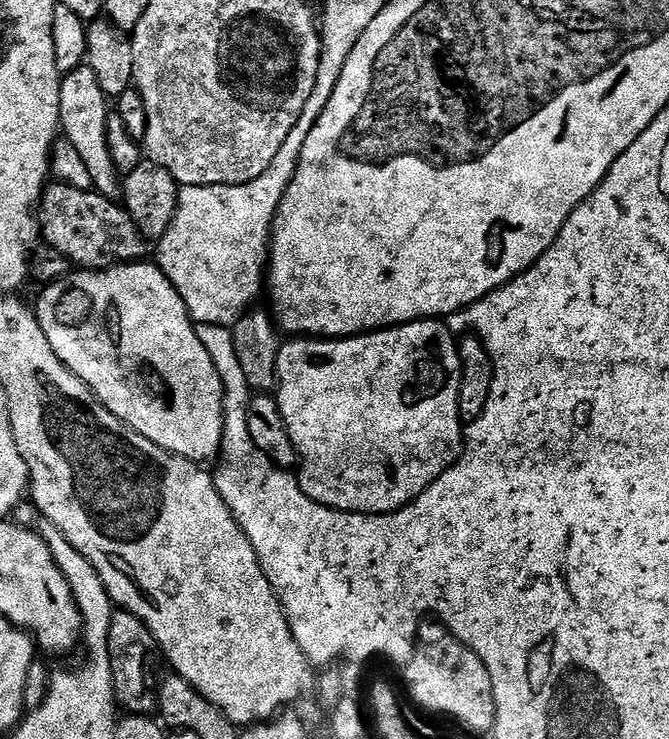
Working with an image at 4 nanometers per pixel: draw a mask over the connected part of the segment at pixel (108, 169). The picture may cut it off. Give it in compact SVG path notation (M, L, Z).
M81 66L67 73L60 81L60 131L78 150L82 161L90 173L93 189L101 192L108 200L119 201L122 196L122 180L114 162L110 162L110 146L106 138L106 122L110 115L110 100L105 96L94 70Z

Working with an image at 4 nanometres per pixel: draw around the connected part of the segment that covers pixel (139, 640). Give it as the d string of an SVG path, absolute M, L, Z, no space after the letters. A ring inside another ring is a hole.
M123 610L113 611L110 622L110 666L116 687L116 699L121 709L132 714L152 714L157 711L156 693L160 691L162 653L150 630L134 614Z

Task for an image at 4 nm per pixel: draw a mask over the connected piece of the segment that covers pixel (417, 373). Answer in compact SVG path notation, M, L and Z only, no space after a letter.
M439 319L430 320L412 320L408 324L397 324L394 328L381 328L375 332L366 332L359 336L350 336L347 338L292 338L287 342L281 343L280 353L277 356L276 370L276 386L274 395L278 406L282 410L282 418L286 422L286 430L290 430L290 442L294 442L294 450L298 457L298 479L300 481L300 489L310 497L314 502L318 502L327 508L333 508L339 512L357 512L358 514L366 514L367 516L384 516L387 512L396 512L400 508L404 508L412 501L417 500L420 495L430 487L437 478L443 474L448 468L451 468L460 458L460 453L464 451L464 430L465 425L460 419L460 411L458 410L458 390L460 389L460 349L458 347L457 337L454 335L447 323L441 322Z

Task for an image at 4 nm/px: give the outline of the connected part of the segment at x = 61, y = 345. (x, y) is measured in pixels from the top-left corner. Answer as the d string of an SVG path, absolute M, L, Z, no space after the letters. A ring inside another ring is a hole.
M137 262L120 264L117 268L106 268L103 272L72 270L61 280L47 285L41 292L44 293L41 294L40 301L34 304L34 311L37 322L42 326L42 334L46 334L50 346L54 346L54 354L58 354L61 362L96 395L96 399L102 406L106 406L106 410L110 410L110 414L114 414L126 426L142 434L142 438L150 438L154 446L173 452L176 456L197 462L215 461L219 457L220 443L224 437L224 387L218 378L218 370L214 370L214 362L210 362L210 354L206 346L198 342L196 324L189 318L178 290L174 290L174 286L159 266L152 262Z

